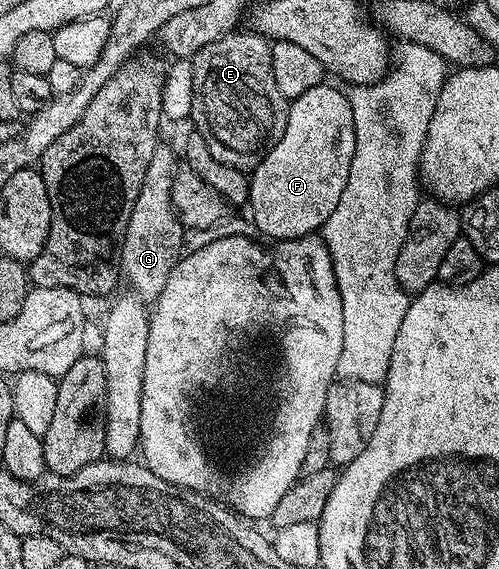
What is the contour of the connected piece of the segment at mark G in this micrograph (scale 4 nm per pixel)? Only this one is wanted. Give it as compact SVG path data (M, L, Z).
M165 142L158 143L151 163L143 176L142 189L131 210L131 219L127 226L121 247L121 271L125 282L132 287L132 293L147 304L156 303L163 287L167 284L171 270L180 260L184 249L184 231L171 202L171 188L179 167L177 158L171 147Z

